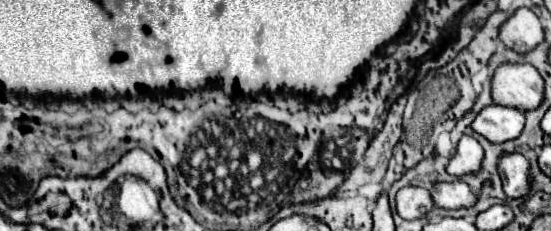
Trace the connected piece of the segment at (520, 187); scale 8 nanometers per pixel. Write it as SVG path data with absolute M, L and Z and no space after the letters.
M501 153L497 163L503 191L509 199L521 197L529 191L529 161L521 153Z

